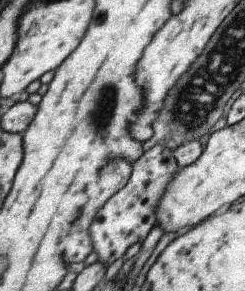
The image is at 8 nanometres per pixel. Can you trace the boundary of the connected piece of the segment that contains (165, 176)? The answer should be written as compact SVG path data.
M157 144L149 151L144 151L143 155L131 164L127 183L107 199L89 225L89 237L92 250L97 255L96 261L108 267L113 261L123 257L131 245L145 239L155 223L153 209L159 203L163 189L167 187L177 168L172 152Z

